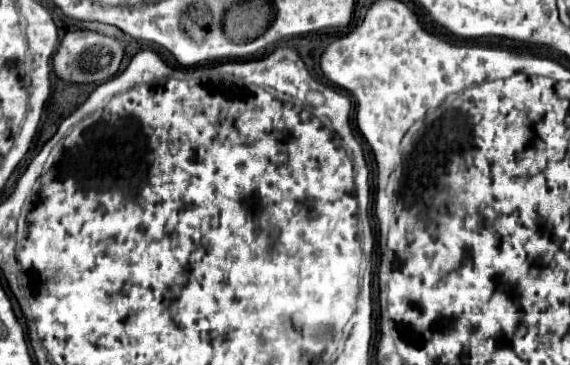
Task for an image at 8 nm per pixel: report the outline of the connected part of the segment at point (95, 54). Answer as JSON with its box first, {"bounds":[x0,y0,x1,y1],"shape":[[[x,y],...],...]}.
{"bounds":[53,31,123,83],"shape":[[[69,31],[53,55],[53,71],[67,83],[103,83],[119,71],[123,59],[123,45],[107,35],[95,31]]]}

